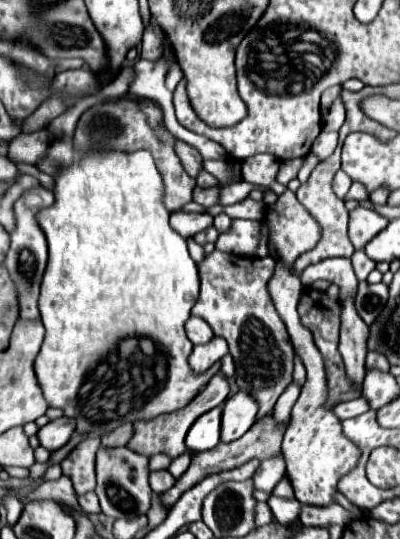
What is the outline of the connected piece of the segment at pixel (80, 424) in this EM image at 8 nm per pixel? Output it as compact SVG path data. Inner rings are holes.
M148 150L130 154L82 154L74 166L56 174L54 180L56 202L52 208L38 212L38 224L46 234L50 256L38 298L46 336L34 362L36 380L40 382L40 390L48 406L60 408L64 410L64 416L74 418L76 434L98 436L104 436L126 422L134 424L136 420L152 420L160 414L184 408L220 370L221 364L216 362L202 374L192 372L188 364L192 342L186 338L184 322L190 318L190 310L198 298L198 268L188 254L186 240L168 224L170 212L162 204L162 180L152 154ZM138 337L150 338L162 350L162 356L152 360L152 372L98 370L96 364L107 358L110 352L117 351L124 338Z

